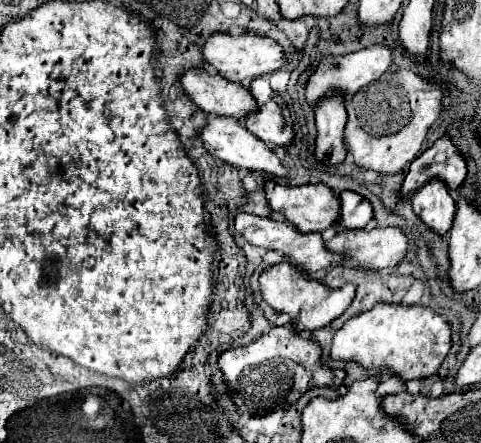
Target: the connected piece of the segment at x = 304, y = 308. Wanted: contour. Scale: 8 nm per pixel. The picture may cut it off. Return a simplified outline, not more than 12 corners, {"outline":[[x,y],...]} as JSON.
{"outline":[[268,266],[264,302],[312,332],[338,318],[354,286],[332,290],[296,266]]}

